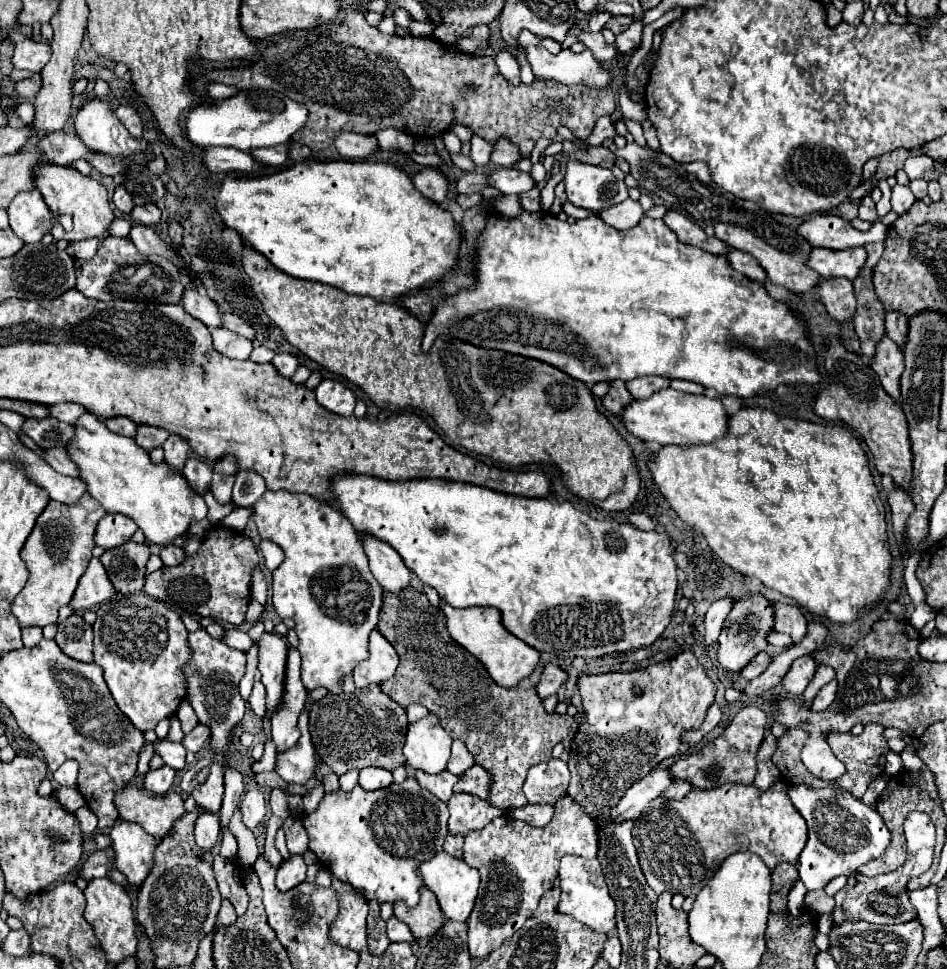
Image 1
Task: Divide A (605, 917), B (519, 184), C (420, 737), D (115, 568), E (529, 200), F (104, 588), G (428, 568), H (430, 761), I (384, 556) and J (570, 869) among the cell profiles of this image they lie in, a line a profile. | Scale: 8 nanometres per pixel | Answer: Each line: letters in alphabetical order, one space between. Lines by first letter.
A J
B
C H
D
E
F
G
I

